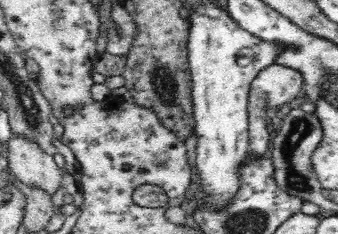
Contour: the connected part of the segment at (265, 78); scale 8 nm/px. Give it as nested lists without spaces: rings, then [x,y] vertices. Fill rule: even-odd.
[[[268,65],[256,75],[252,81],[248,93],[249,116],[249,149],[250,155],[262,156],[268,151],[268,145],[272,139],[270,121],[267,118],[268,111],[281,111],[292,99],[296,99],[302,91],[302,76],[294,69],[282,67],[282,65]]]

